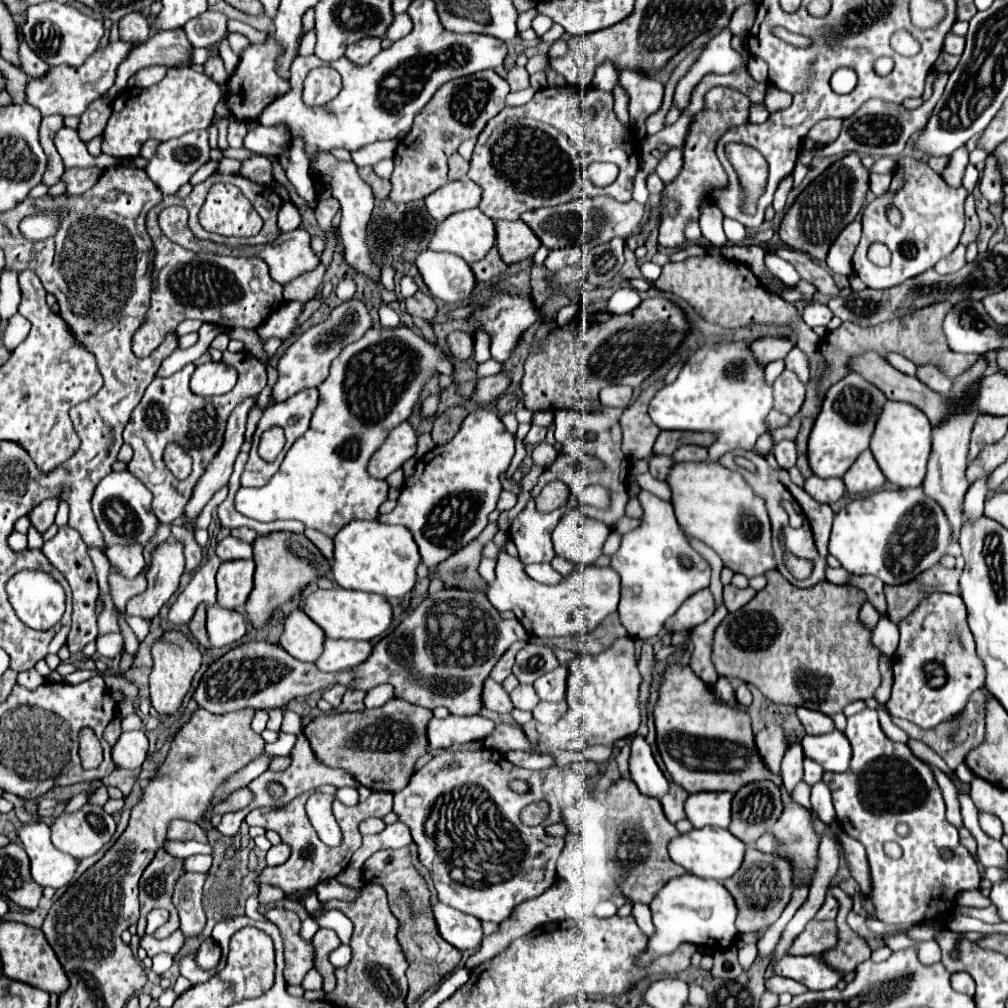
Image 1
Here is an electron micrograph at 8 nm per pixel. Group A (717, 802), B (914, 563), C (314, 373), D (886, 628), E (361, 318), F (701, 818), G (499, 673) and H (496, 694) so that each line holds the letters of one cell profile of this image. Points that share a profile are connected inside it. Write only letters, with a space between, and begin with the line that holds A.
A F
B
C E
D
G
H

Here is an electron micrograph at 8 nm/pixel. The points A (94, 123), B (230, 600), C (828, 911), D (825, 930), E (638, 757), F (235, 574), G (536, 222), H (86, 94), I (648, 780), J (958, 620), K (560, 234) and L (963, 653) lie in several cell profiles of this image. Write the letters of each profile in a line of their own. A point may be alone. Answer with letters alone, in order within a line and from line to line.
A
B F
C
D
E I
G K
H
J L

